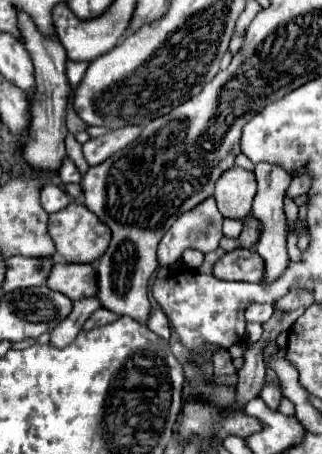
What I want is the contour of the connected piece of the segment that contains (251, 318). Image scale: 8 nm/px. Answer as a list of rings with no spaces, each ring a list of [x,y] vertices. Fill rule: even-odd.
[[[250,304],[246,308],[246,320],[248,322],[260,322],[260,324],[264,324],[264,322],[270,320],[272,312],[274,312],[272,304]]]

